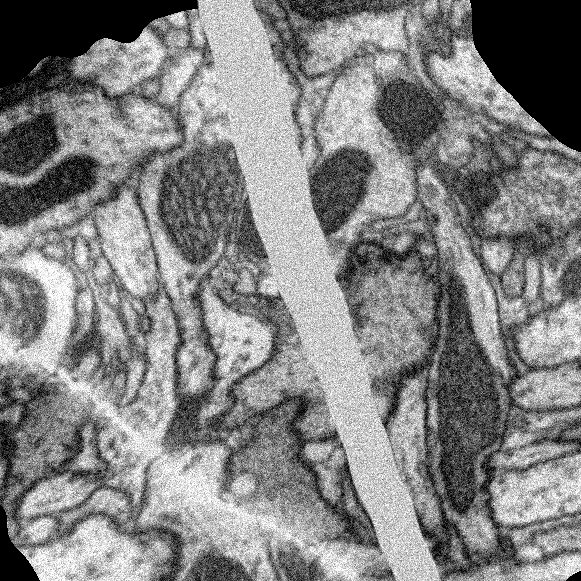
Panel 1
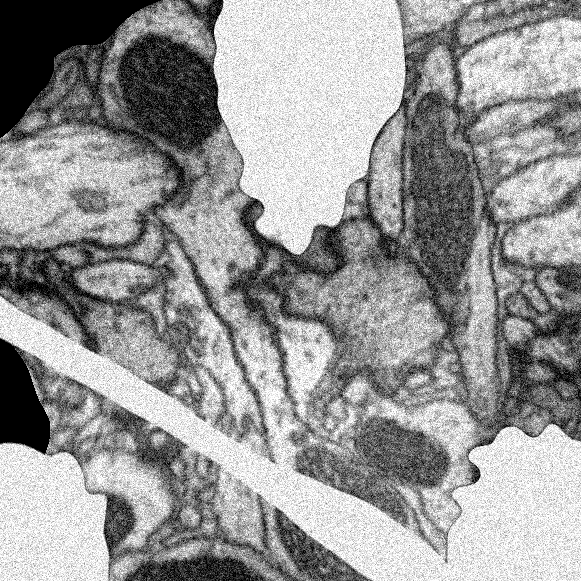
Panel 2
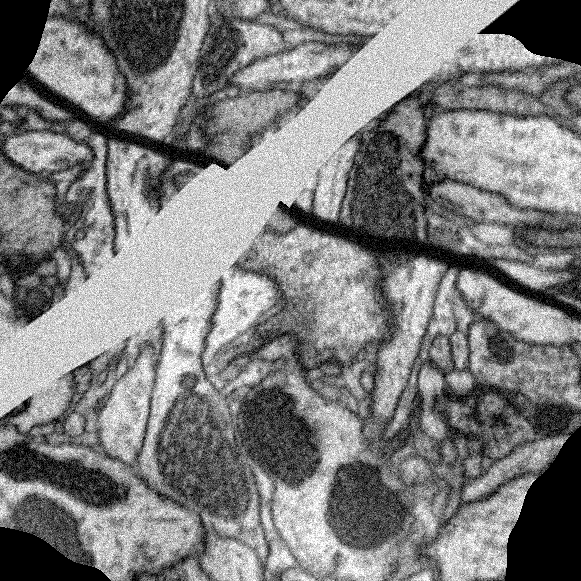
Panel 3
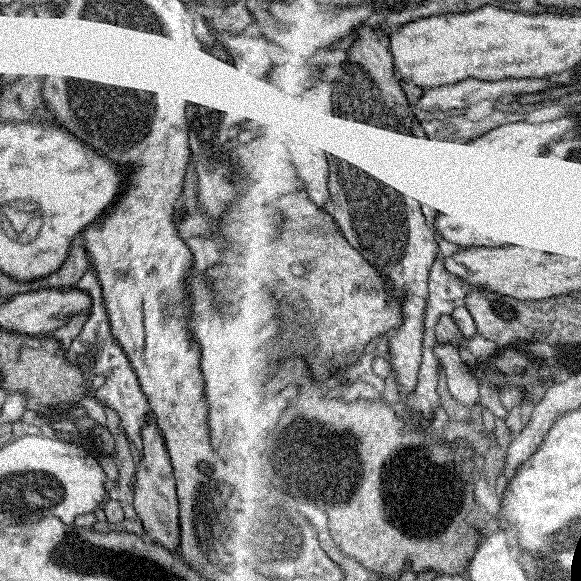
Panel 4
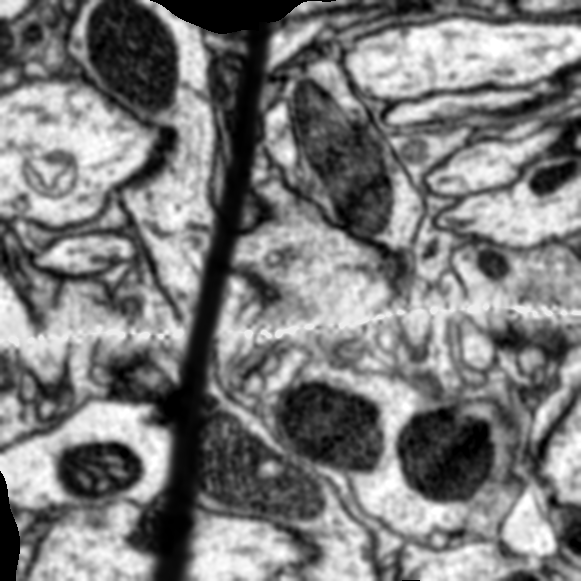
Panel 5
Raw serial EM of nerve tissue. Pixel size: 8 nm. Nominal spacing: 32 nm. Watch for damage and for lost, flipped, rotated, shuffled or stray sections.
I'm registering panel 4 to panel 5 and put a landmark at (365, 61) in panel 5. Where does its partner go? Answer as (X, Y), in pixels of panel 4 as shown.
(413, 49)

